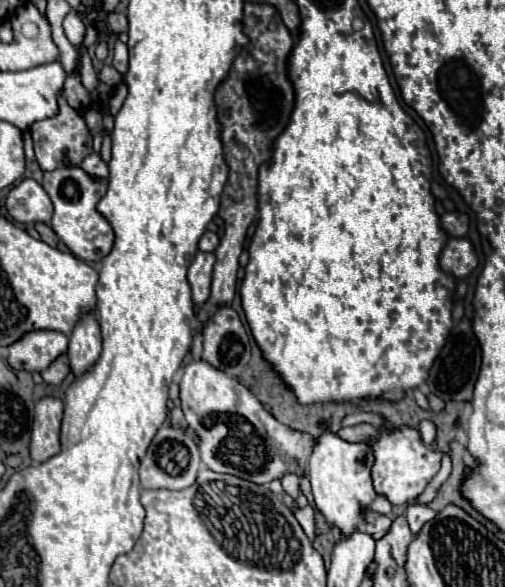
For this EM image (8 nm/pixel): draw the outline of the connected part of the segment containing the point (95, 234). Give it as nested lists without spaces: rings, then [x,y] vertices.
[[[57,168],[53,172],[45,172],[41,184],[55,206],[51,228],[63,240],[63,244],[85,262],[97,262],[105,254],[109,254],[115,234],[109,222],[97,212],[97,202],[103,198],[107,182],[89,178],[81,168]]]

